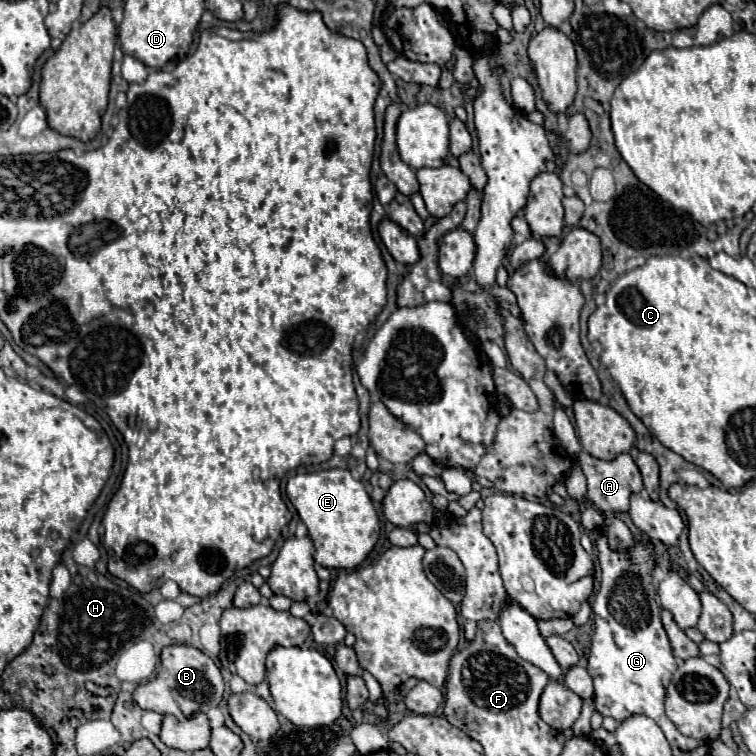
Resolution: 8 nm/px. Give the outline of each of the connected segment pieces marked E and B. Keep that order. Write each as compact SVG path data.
M332 468L312 474L294 474L286 484L288 500L298 510L316 546L316 564L330 570L352 570L360 566L380 536L380 520L364 484L348 470Z
M174 644L162 648L160 656L160 672L152 682L140 684L134 690L134 702L142 710L152 710L158 714L174 714L174 716L190 716L196 710L206 712L208 708L214 708L220 704L224 694L224 680L210 656L200 652L194 646L188 644Z

